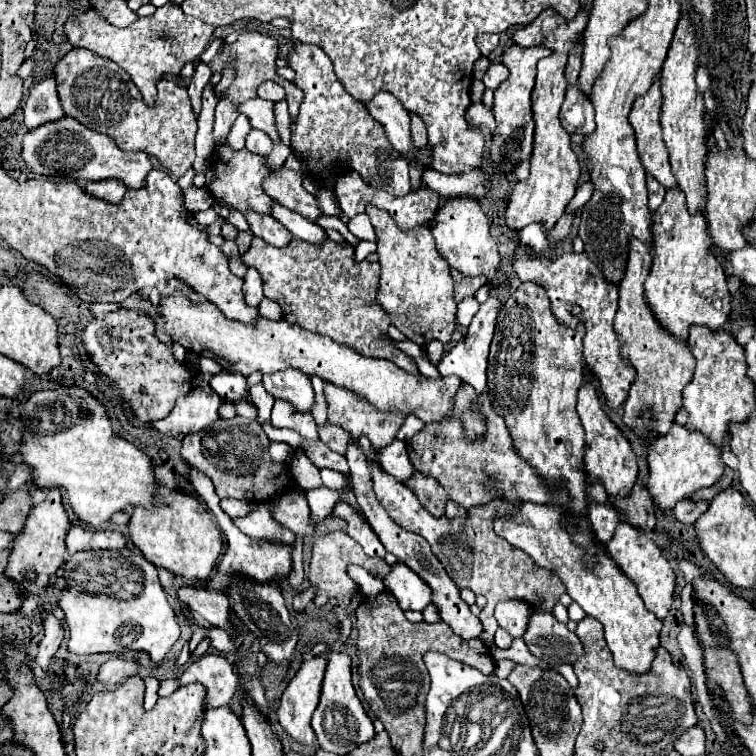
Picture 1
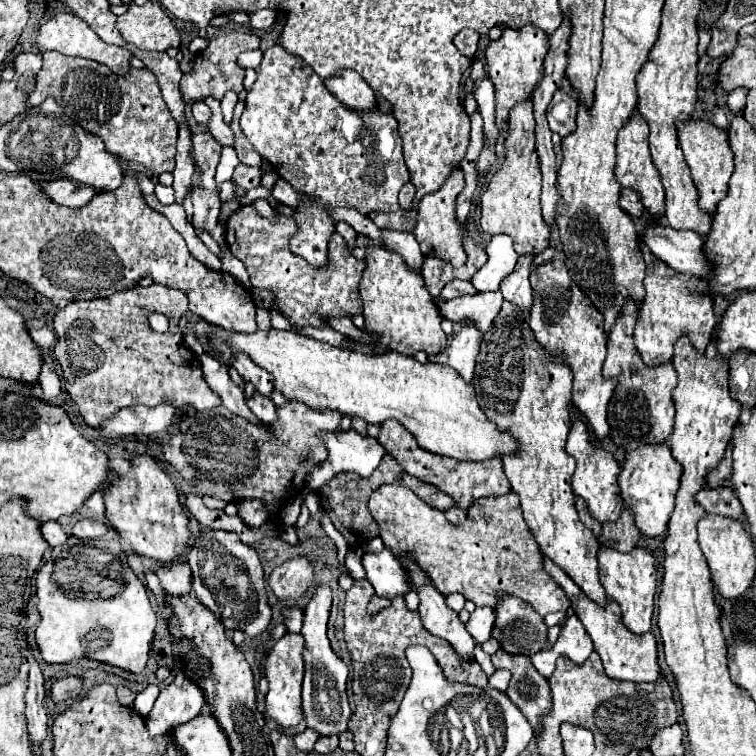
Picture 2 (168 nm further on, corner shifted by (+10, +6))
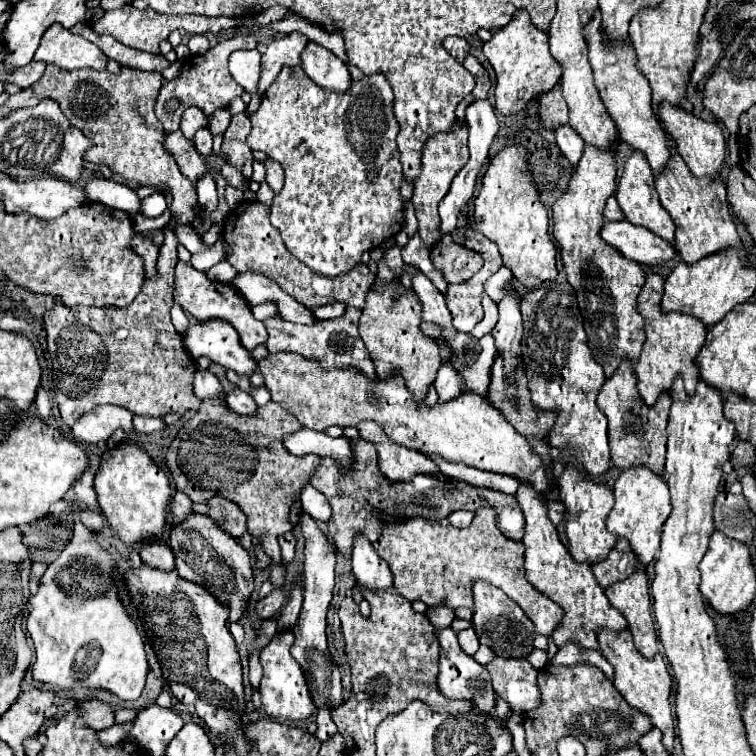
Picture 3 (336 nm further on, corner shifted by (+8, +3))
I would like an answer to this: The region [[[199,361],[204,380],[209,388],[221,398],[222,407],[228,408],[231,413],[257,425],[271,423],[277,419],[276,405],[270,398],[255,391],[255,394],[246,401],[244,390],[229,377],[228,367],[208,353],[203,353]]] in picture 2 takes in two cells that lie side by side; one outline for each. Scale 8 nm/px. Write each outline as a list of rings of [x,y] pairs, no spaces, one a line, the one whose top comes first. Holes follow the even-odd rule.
[[[203,353],[199,357],[199,361],[201,362],[204,380],[209,388],[221,398],[221,406],[228,408],[231,413],[241,416],[251,423],[262,425],[263,423],[253,415],[253,412],[249,411],[243,393],[244,390],[229,377],[228,367],[212,358],[208,353]]]
[[[255,391],[255,394],[246,401],[246,404],[249,411],[253,412],[253,415],[263,424],[274,422],[278,417],[275,403],[259,392]]]

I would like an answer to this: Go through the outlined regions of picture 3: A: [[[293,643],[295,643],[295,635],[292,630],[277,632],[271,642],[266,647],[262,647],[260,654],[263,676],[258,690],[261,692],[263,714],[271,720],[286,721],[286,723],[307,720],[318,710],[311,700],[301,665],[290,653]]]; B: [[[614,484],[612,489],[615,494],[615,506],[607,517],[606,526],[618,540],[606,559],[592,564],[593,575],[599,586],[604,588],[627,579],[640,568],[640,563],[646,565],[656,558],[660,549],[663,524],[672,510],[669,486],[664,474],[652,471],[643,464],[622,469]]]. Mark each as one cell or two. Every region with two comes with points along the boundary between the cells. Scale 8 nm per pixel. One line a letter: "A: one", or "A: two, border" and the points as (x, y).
A: one
B: two, border (618, 538), (624, 537), (627, 540), (639, 563)

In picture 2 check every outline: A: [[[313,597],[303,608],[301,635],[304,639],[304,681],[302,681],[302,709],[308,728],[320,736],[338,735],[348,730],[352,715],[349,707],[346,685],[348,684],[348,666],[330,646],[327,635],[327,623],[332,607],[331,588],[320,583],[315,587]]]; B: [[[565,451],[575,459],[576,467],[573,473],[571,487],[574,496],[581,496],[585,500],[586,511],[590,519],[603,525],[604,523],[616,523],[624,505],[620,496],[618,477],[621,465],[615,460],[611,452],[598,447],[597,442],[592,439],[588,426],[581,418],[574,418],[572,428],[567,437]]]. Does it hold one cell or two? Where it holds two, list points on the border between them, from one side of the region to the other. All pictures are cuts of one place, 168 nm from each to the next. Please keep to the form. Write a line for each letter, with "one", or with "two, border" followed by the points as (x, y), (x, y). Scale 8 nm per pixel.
A: one
B: one

